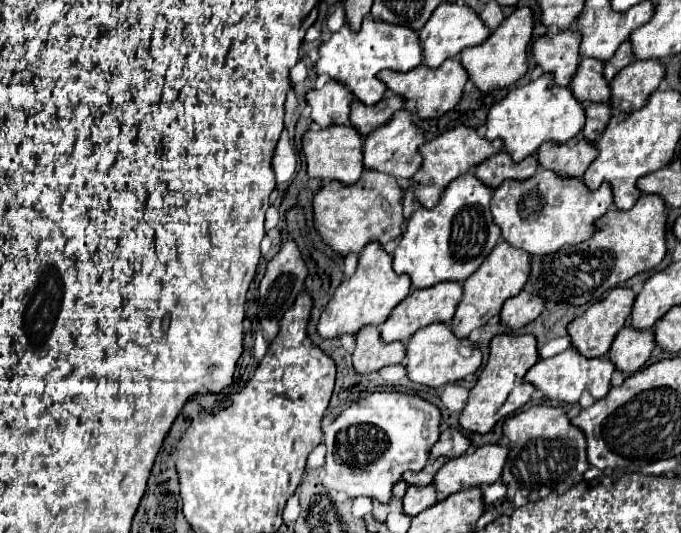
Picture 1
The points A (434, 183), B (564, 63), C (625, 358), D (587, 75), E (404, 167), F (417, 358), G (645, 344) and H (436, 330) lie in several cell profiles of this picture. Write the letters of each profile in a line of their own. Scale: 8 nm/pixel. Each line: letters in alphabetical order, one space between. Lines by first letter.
A
B
C G
D
E
F H

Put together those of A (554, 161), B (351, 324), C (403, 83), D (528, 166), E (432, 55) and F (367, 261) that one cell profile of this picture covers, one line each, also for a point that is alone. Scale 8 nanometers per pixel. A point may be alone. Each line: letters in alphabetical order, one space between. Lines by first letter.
A
B F
C
D
E

